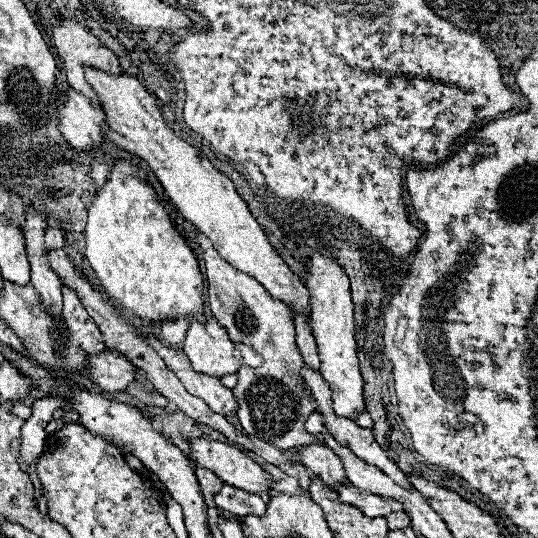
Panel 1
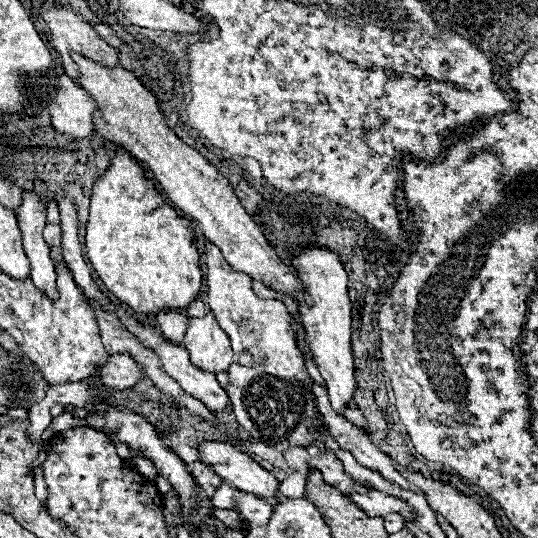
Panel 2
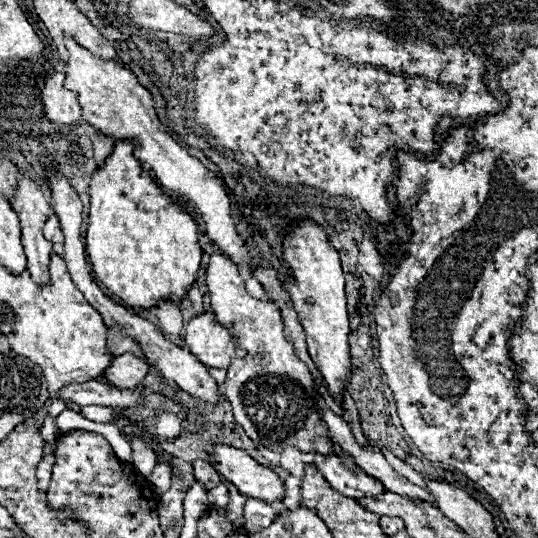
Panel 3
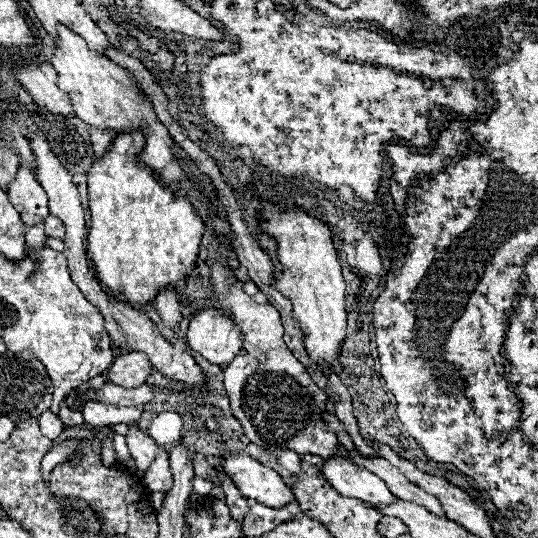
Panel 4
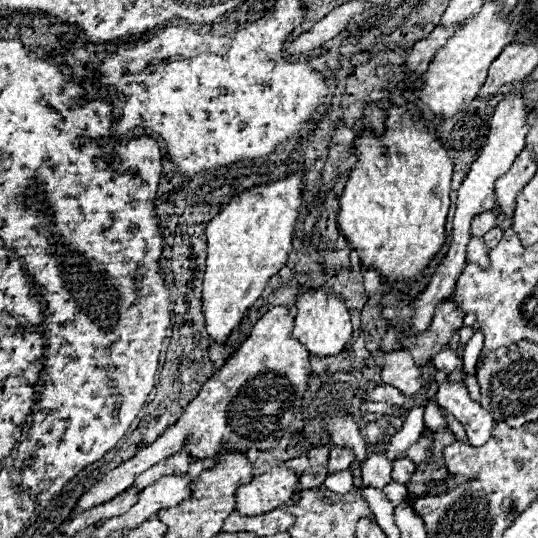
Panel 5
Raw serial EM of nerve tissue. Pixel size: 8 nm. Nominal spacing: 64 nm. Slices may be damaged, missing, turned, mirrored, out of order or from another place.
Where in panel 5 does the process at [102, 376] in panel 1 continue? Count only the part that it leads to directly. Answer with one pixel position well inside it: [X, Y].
[398, 371]

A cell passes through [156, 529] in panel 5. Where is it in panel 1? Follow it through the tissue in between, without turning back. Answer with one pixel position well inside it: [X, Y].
[397, 521]

